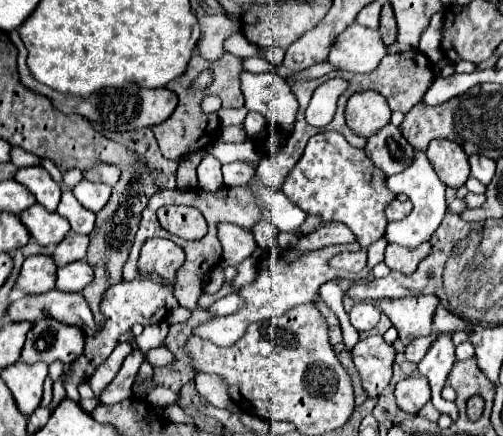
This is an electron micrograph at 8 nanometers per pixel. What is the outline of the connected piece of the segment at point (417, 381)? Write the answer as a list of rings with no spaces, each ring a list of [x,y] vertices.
[[[416,375],[402,379],[394,389],[394,397],[402,411],[406,411],[408,415],[416,415],[424,407],[424,403],[430,401],[430,387],[426,377]]]

